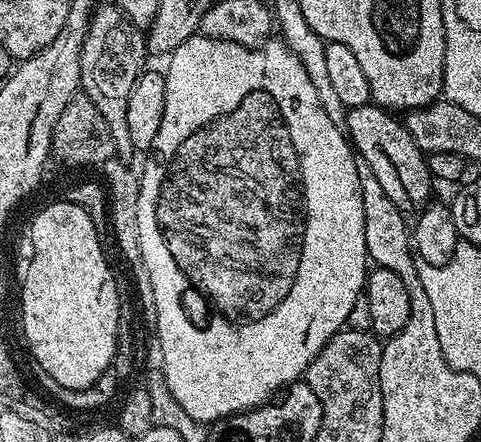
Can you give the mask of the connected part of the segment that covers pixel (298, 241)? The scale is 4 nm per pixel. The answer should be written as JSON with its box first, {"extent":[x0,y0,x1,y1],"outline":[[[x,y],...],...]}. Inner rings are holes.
{"extent":[140,32,368,424],"outline":[[[199,32],[172,51],[168,55],[170,67],[164,70],[166,91],[160,132],[156,132],[156,140],[148,151],[150,159],[146,162],[146,171],[140,174],[140,252],[148,272],[148,289],[154,293],[158,350],[162,353],[160,367],[172,396],[192,420],[201,424],[213,424],[231,414],[264,406],[283,388],[299,381],[328,340],[351,321],[352,304],[363,297],[366,284],[368,255],[364,244],[364,200],[360,176],[356,176],[355,151],[344,130],[328,120],[304,64],[284,41],[274,41],[267,40],[261,46],[251,48],[228,40],[207,38]]]}

